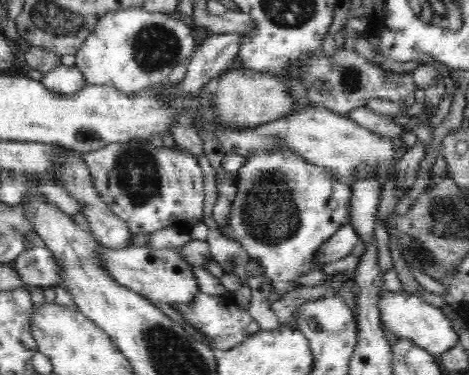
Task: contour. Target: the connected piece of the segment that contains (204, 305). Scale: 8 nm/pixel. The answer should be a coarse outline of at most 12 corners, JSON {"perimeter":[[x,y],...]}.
{"perimeter":[[201,292],[170,305],[210,340],[234,348],[260,330],[231,300]]}

